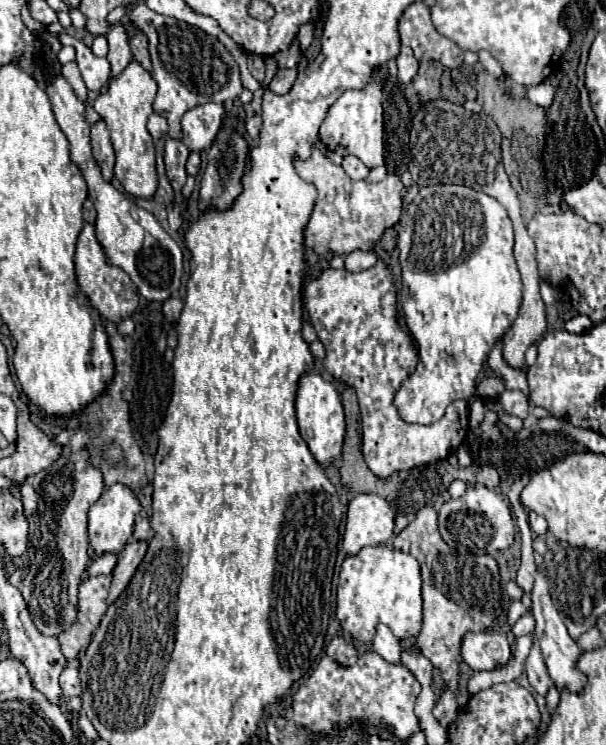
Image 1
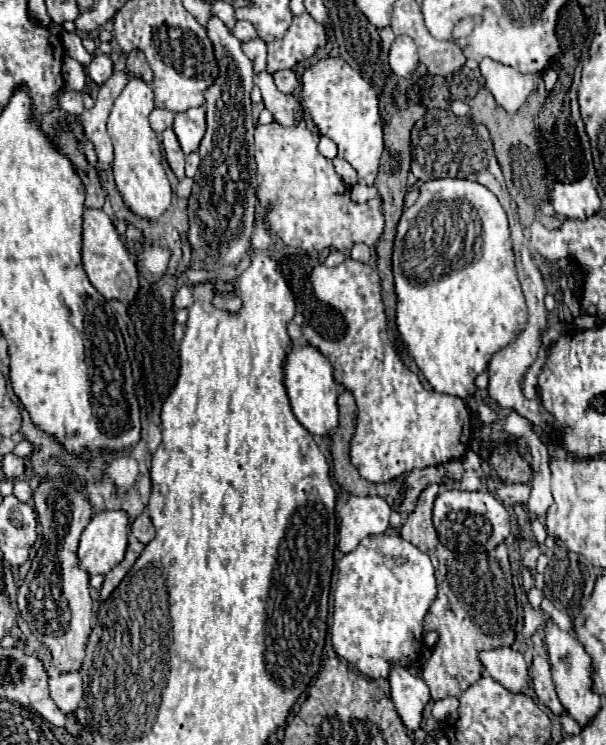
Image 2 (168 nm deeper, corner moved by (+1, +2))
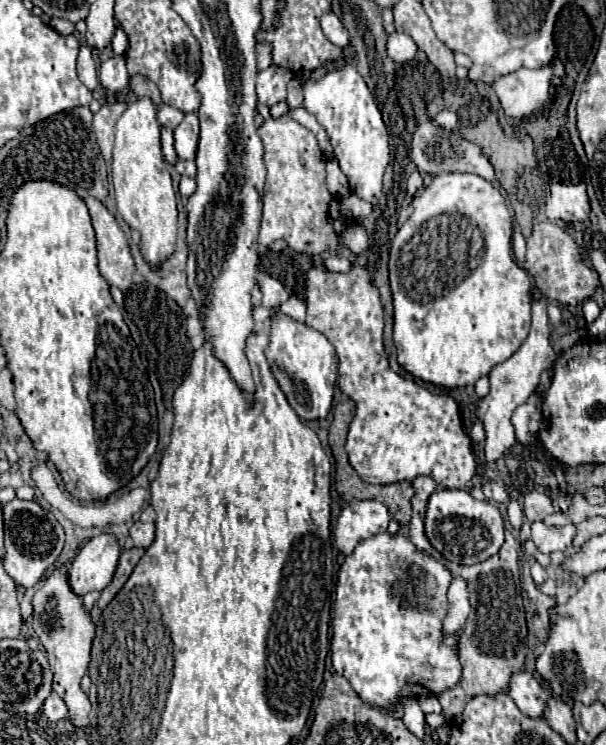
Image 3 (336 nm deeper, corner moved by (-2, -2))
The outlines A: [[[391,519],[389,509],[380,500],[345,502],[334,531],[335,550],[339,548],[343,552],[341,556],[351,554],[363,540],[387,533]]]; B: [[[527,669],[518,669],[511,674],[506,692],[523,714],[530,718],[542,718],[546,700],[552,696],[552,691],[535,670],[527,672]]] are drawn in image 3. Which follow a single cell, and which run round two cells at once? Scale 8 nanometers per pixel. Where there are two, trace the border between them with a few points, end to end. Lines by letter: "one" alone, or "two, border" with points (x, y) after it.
A: one
B: one

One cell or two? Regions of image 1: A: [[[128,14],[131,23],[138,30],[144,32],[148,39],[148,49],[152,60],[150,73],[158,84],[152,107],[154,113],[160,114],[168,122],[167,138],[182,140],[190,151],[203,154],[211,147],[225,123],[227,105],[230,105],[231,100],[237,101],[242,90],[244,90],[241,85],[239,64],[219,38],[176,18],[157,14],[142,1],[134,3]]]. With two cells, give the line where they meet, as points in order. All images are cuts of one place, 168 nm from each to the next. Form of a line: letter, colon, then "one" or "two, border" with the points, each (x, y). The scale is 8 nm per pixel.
A: two, border (227, 104), (212, 100), (191, 107), (180, 120), (182, 139)

